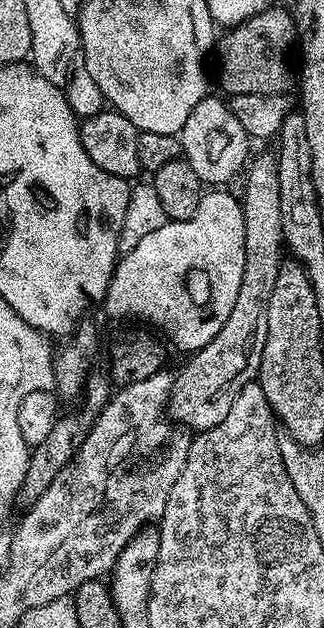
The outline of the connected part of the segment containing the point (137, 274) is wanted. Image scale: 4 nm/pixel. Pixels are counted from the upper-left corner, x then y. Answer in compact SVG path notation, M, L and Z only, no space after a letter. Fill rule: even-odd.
M207 190L202 193L200 204L196 213L185 221L168 220L161 226L161 230L153 230L153 234L148 234L146 238L141 238L133 250L122 253L116 266L115 273L111 276L107 297L103 299L102 307L107 308L111 316L136 316L139 320L144 320L144 325L150 326L156 333L162 334L168 341L172 340L184 354L192 354L206 346L214 338L229 314L233 311L233 304L237 301L237 294L240 293L241 274L245 274L245 218L243 217L243 206L238 195L230 196L227 190Z

